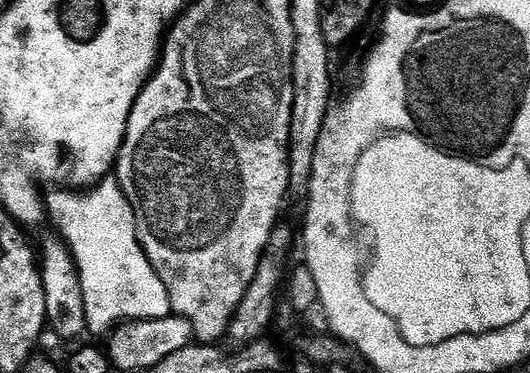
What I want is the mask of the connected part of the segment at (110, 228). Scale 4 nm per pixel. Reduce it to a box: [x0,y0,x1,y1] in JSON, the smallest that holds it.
[46,176,171,335]

